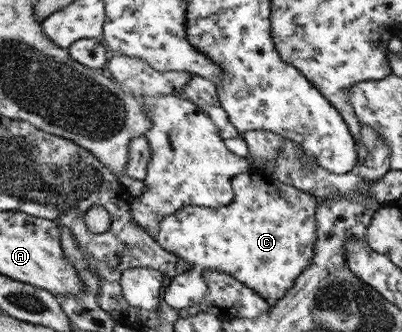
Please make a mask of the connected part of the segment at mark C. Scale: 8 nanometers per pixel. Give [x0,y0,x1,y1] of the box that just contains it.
[155,168,319,301]

